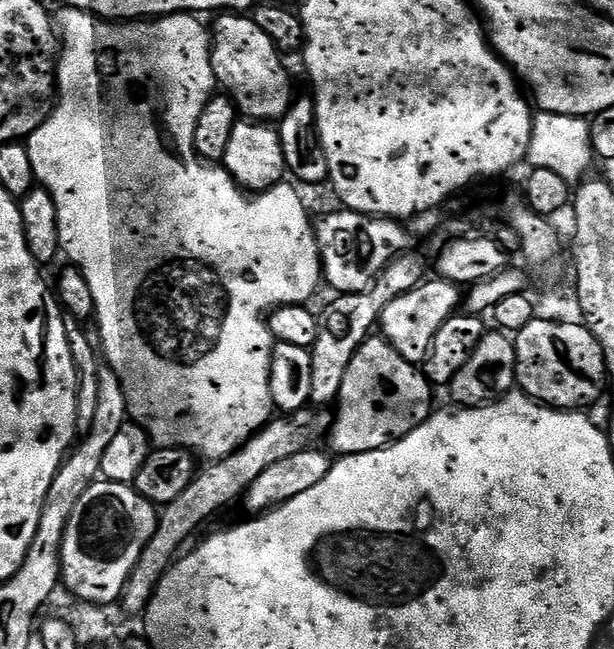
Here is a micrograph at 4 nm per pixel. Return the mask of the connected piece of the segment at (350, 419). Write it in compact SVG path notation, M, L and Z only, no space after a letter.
M369 335L354 354L346 378L342 378L342 390L330 433L331 451L340 456L353 456L393 447L396 441L409 436L432 415L432 392L433 385L417 365L406 362L406 358L402 358L402 354L398 354L383 335Z

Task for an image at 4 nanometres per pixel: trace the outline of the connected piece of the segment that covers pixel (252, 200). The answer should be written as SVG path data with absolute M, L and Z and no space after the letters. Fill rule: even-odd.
M61 7L54 16L54 23L58 29L58 39L62 45L58 53L58 67L56 69L56 86L58 89L58 103L53 107L52 112L48 116L47 122L37 131L27 137L28 153L30 154L30 162L34 166L34 174L36 175L36 183L48 191L54 198L54 204L58 206L58 238L63 255L69 256L71 263L79 268L80 273L86 278L86 282L90 282L90 294L94 298L94 306L96 307L94 318L100 322L100 340L98 336L98 344L102 349L102 356L106 363L113 368L118 374L118 378L122 382L122 386L126 390L126 398L128 399L128 410L131 419L136 422L143 422L149 433L157 441L163 442L168 446L191 446L193 449L205 448L206 451L212 452L211 459L220 461L232 455L234 452L239 452L241 447L247 443L249 438L255 436L258 431L258 426L263 426L273 419L274 405L272 402L272 350L274 347L274 337L269 328L269 315L276 311L277 308L286 307L287 304L307 305L308 299L316 292L316 287L322 284L322 263L320 260L320 247L316 241L316 229L314 227L313 217L308 217L308 208L304 205L304 200L291 188L288 182L275 184L270 190L259 194L245 192L235 178L227 172L223 166L216 162L205 162L198 155L196 150L196 127L198 126L198 118L202 118L202 110L207 106L209 100L212 99L217 91L216 75L214 74L214 66L212 65L212 33L209 25L203 24L199 15L190 12L176 12L172 16L157 16L149 18L143 22L109 22L101 20L100 17L92 15L91 12L83 12L77 8ZM185 328L188 332L193 332L196 336L209 336L212 339L212 349L205 356L200 356L200 351L203 350L204 344L196 336L183 336L180 331Z

